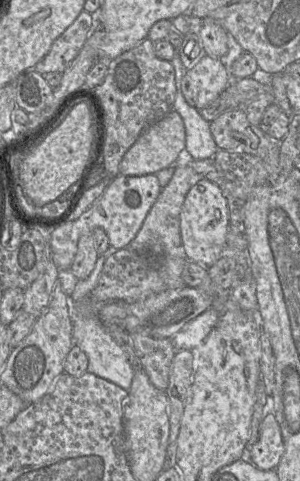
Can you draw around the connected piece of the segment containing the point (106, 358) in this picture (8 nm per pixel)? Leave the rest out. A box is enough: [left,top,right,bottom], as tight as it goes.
[69,246,135,391]

